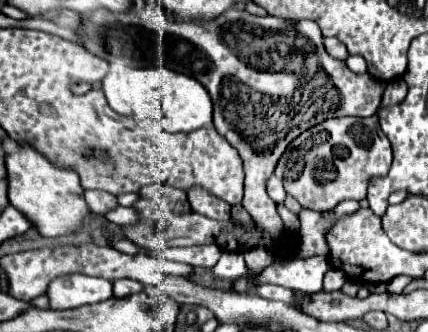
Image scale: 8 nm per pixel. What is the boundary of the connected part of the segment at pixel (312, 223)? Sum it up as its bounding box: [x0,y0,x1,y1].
[298,200,360,256]

